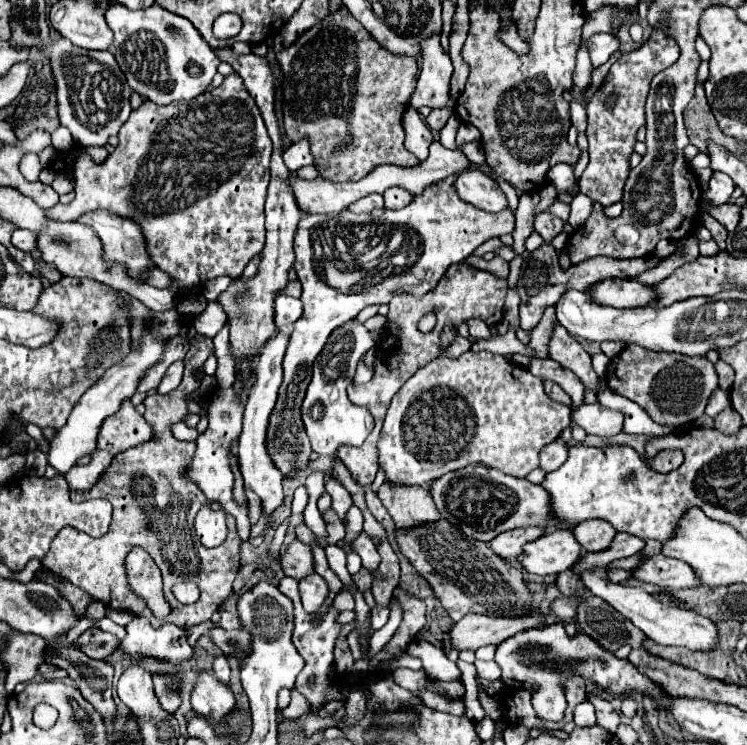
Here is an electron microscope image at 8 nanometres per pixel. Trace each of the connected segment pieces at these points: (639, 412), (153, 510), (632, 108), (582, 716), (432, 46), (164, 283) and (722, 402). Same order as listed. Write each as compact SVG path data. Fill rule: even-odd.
M605 390L599 394L599 402L611 410L617 410L625 416L623 420L623 432L627 434L651 434L651 436L665 436L669 434L673 428L655 424L651 420L651 416L635 402L631 402L625 396L615 394L613 390Z
M195 336L191 340L191 348L185 356L185 376L169 394L155 394L145 398L145 420L153 428L153 438L133 446L121 454L117 454L111 462L111 466L101 474L97 484L87 492L71 492L71 500L85 502L93 498L105 498L113 504L113 520L109 526L109 532L101 538L81 538L79 534L65 534L61 530L55 540L51 542L51 548L47 556L41 560L41 564L55 574L67 578L71 584L83 588L89 596L101 600L107 608L127 610L135 616L145 616L151 620L155 628L161 626L161 622L153 620L151 610L139 600L129 588L123 574L123 556L131 546L141 546L149 552L149 556L155 560L155 564L161 570L163 576L163 590L165 596L173 608L171 618L165 622L171 622L183 630L189 630L195 624L207 622L211 614L201 614L201 604L207 612L215 612L221 602L225 602L233 590L233 578L241 568L241 538L235 528L235 518L227 516L227 528L229 536L227 540L217 548L205 548L193 528L195 516L201 506L205 506L207 498L191 480L183 476L183 468L187 466L187 460L191 460L195 452L195 442L183 442L177 440L171 432L171 426L179 420L189 418L185 396L199 388L199 380L195 378L195 370L201 368L213 350L213 342L207 336ZM177 582L195 582L201 590L201 598L185 606L173 596L173 586Z
M655 28L651 38L629 54L623 54L609 70L601 88L587 104L587 140L589 140L589 166L579 178L579 190L591 200L611 206L623 196L623 186L629 176L629 158L633 154L635 134L645 124L645 98L653 76L679 58L679 46L663 28Z
M589 700L583 702L583 704L579 704L573 714L575 714L573 720L575 720L577 726L593 726L595 724L595 708L591 706Z
M431 36L431 40L423 40L421 54L421 74L417 78L417 88L411 96L411 106L421 108L455 108L455 98L451 96L451 80L453 64L451 58L443 52L439 44L439 36Z
M155 266L147 272L147 284L151 284L151 286L157 286L157 288L167 288L169 286L169 276L165 274L165 272L161 272L161 270L157 270Z
M717 388L717 390L713 392L713 396L711 396L709 404L707 404L705 414L709 414L711 418L715 418L719 412L723 412L723 410L725 410L725 408L729 408L729 406L731 406L729 394L727 394L727 392L723 392L721 388Z

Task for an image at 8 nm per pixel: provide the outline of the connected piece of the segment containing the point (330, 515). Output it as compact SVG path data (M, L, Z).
M333 510L331 512L327 512L327 516L325 516L325 522L327 522L327 540L322 541L317 538L317 542L323 548L327 546L327 544L337 544L338 541L343 540L346 535L345 527L339 517Z

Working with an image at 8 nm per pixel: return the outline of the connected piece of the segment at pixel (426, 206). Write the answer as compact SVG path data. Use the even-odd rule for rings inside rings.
M451 176L451 178L447 178L447 180L443 180L443 182L437 182L437 184L431 184L429 188L425 188L425 192L421 194L421 196L417 196L417 198L413 198L413 202L411 204L407 204L405 208L401 208L401 210L387 210L385 212L385 216L383 218L373 218L373 216L355 216L355 214L351 214L351 212L341 212L339 216L323 216L323 214L309 214L309 216L305 216L301 222L299 222L299 228L297 228L297 232L295 232L295 272L297 272L297 276L299 276L299 282L301 282L301 286L303 286L303 294L301 294L301 302L303 302L303 316L293 324L293 334L291 334L291 344L289 344L289 348L287 348L287 352L285 352L285 358L283 358L283 384L281 384L281 388L279 388L279 396L277 396L277 404L275 404L275 408L273 408L273 412L271 412L271 416L269 416L269 426L267 426L267 452L269 452L269 456L271 456L271 460L275 462L275 466L279 468L279 472L283 472L283 476L287 476L289 472L303 472L307 466L309 466L309 456L311 456L311 442L309 442L309 436L307 436L307 432L305 432L305 426L303 426L303 420L301 420L301 404L303 404L303 398L305 398L305 392L307 392L307 386L309 386L309 382L311 382L311 366L313 366L313 360L319 356L319 352L323 350L323 346L325 346L325 342L327 342L327 336L339 326L339 324L345 324L347 320L351 320L351 318L355 318L365 306L371 306L371 304L389 304L389 300L391 300L391 294L395 294L395 292L407 292L407 290L411 290L411 294L423 294L423 292L429 292L431 288L435 288L435 284L439 282L439 278L447 272L447 268L451 266L451 264L457 264L457 262L461 262L461 260L465 260L477 246L481 246L485 240L489 240L489 238L493 238L493 236L503 236L503 234L511 234L513 232L513 228L515 228L515 212L507 206L505 210L501 210L501 212L483 212L483 210L479 210L479 208L473 208L473 204L467 204L467 202L463 202L463 200L459 200L459 196L455 196L455 190L453 190L453 180L455 180L455 176ZM405 244L405 248L407 248L407 262L403 264L403 266L395 266L393 262L391 262L391 256L401 248Z

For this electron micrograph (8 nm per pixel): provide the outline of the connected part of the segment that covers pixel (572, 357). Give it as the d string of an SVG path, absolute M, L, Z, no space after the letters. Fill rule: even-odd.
M557 320L553 324L553 336L549 340L549 358L577 374L577 378L585 384L587 390L593 392L601 390L601 380L591 368L591 356L583 350L583 346L575 338L569 336L569 332Z

